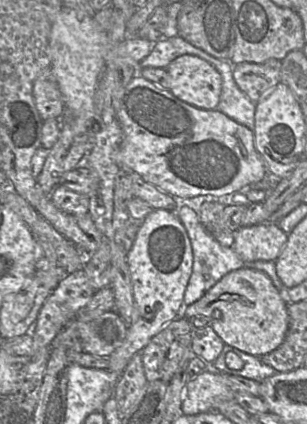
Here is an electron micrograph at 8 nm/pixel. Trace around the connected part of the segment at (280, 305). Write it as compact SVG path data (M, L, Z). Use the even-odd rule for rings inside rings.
M241 268L223 276L196 302L184 305L179 317L204 318L225 344L262 358L278 348L286 337L287 305L265 272Z

